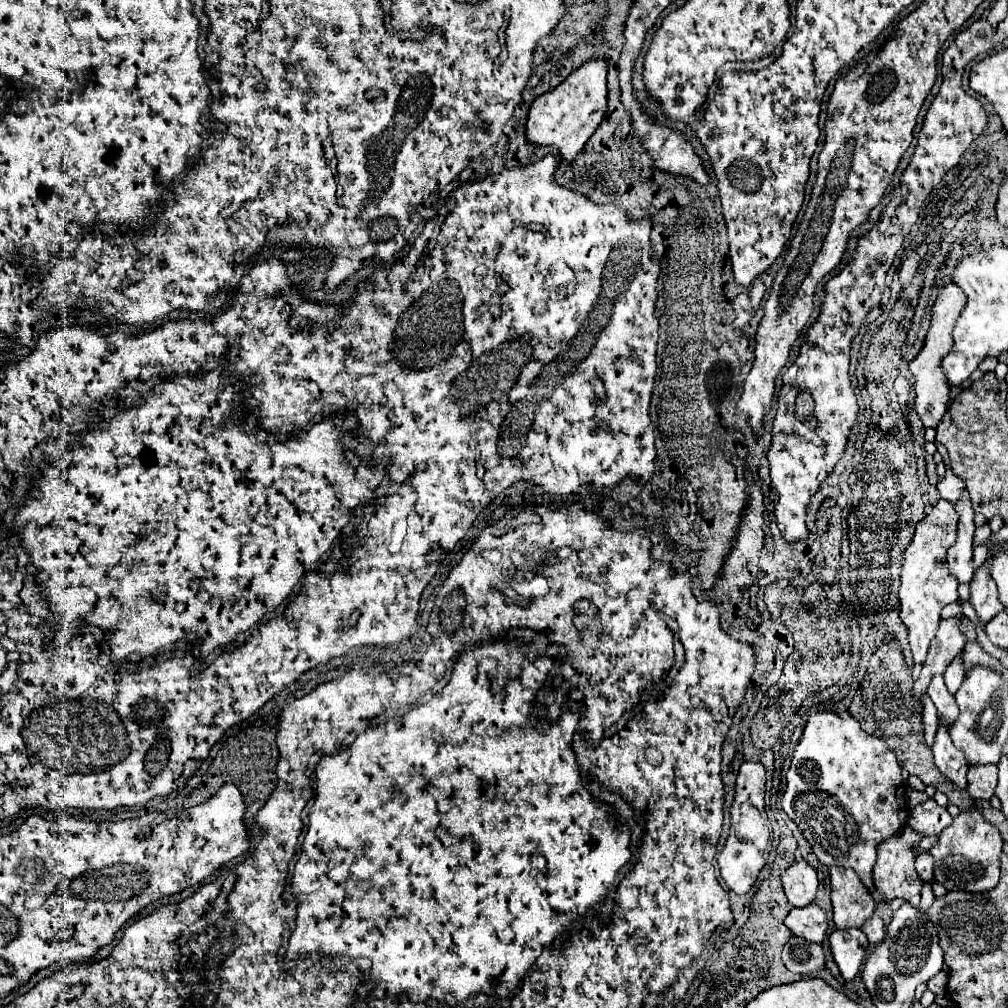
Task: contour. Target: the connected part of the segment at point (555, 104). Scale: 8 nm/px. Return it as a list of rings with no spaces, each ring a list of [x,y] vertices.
[[[590,59],[588,63],[580,65],[572,71],[558,87],[550,89],[548,93],[540,95],[530,109],[526,135],[528,141],[536,145],[554,145],[560,149],[562,159],[572,163],[590,139],[590,135],[598,129],[608,109],[608,61],[606,59]]]

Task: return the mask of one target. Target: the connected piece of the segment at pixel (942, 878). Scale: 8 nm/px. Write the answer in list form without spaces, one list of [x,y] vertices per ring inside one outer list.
[[[972,805],[954,817],[954,823],[940,831],[938,841],[930,847],[934,857],[934,879],[948,891],[988,891],[998,883],[1000,867],[998,855],[1002,853],[1002,837],[994,825],[990,825],[982,813]]]

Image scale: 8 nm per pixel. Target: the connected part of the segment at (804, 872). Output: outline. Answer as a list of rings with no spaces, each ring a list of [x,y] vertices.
[[[800,857],[792,865],[788,865],[782,871],[780,879],[786,899],[792,907],[806,907],[814,901],[818,891],[818,877],[806,859]]]

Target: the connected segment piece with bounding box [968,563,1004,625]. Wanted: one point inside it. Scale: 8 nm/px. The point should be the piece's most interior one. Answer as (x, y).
(983, 598)

